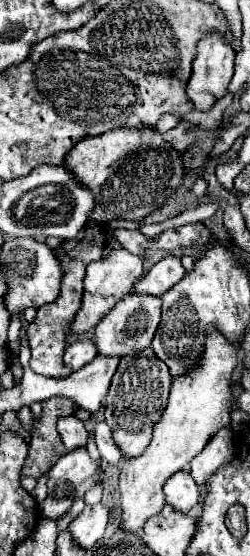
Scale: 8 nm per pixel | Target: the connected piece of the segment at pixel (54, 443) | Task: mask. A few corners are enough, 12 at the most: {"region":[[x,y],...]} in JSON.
{"region":[[67,397],[43,401],[33,419],[31,451],[21,471],[38,479],[67,453],[57,419],[79,405]]}

